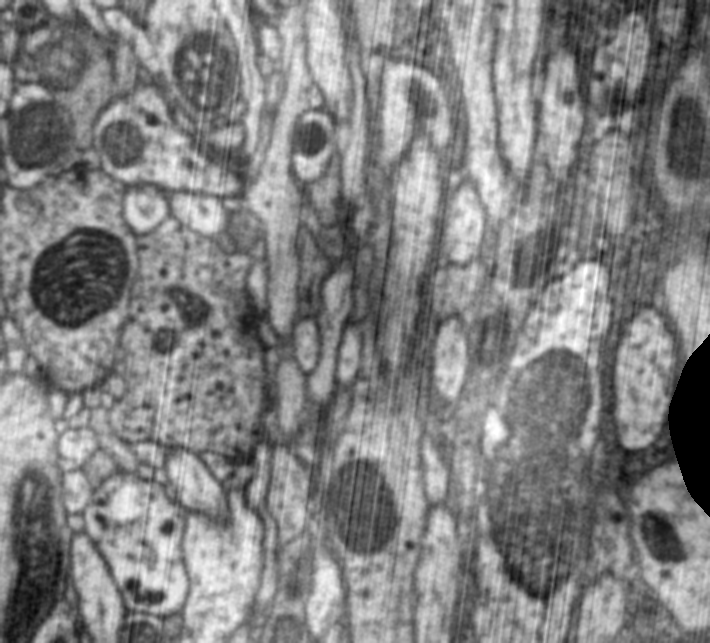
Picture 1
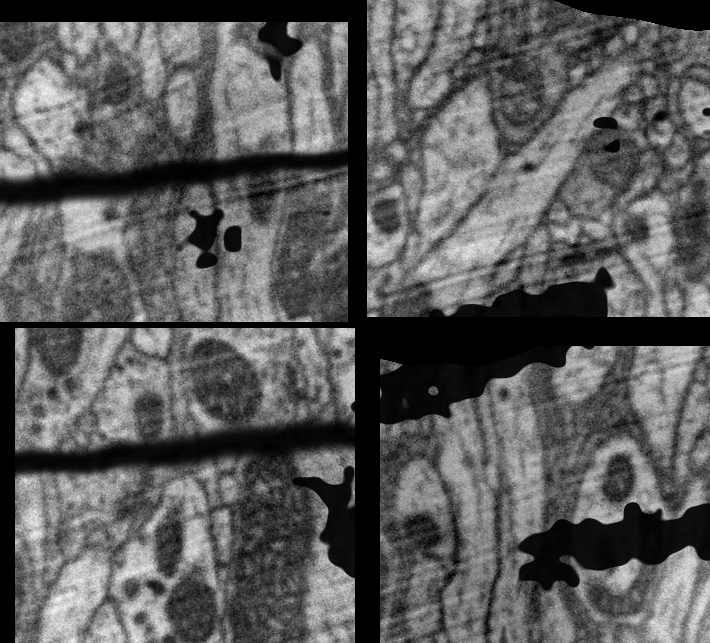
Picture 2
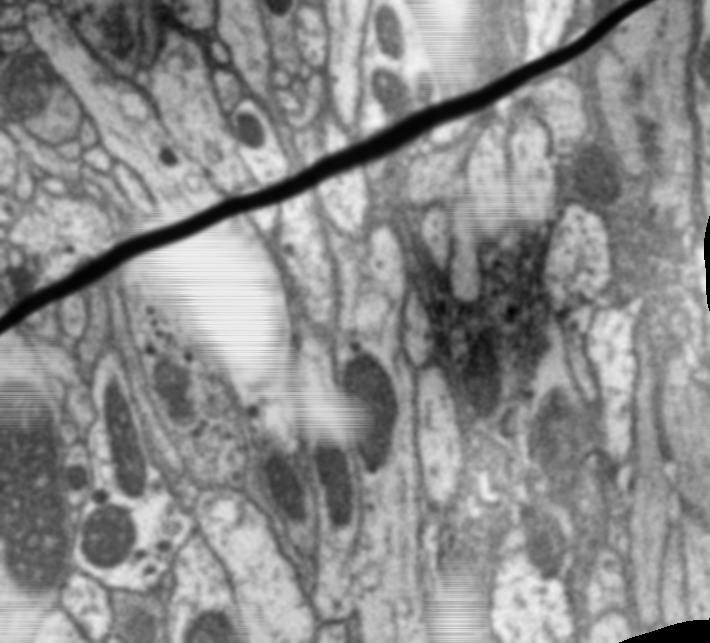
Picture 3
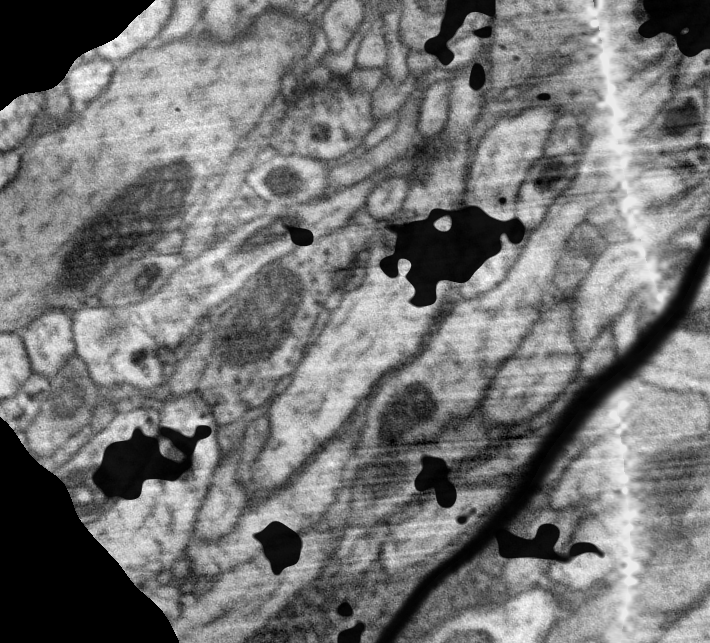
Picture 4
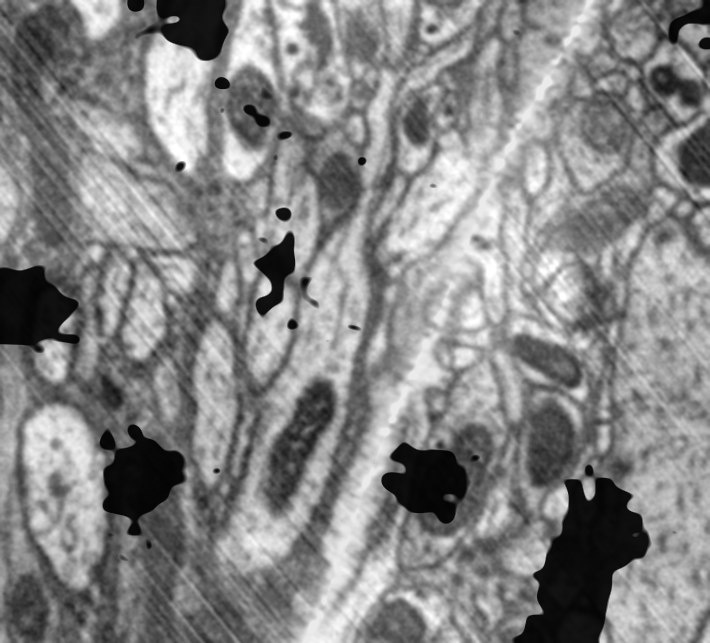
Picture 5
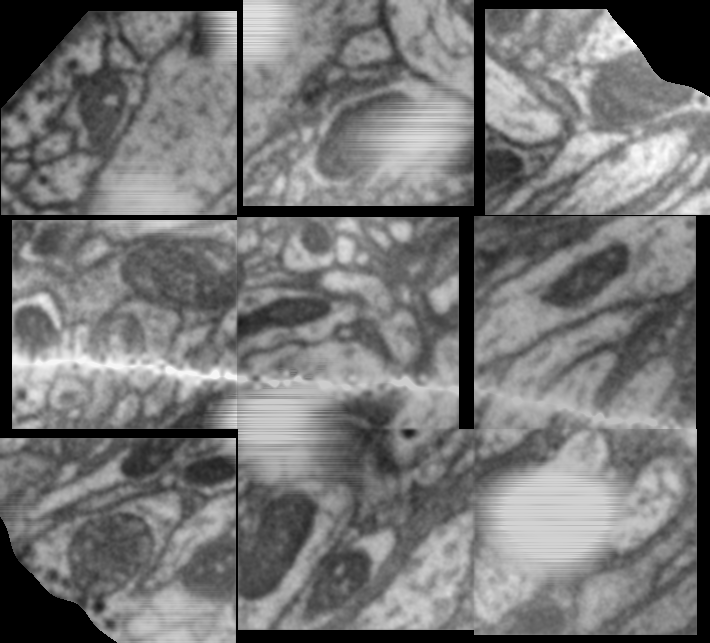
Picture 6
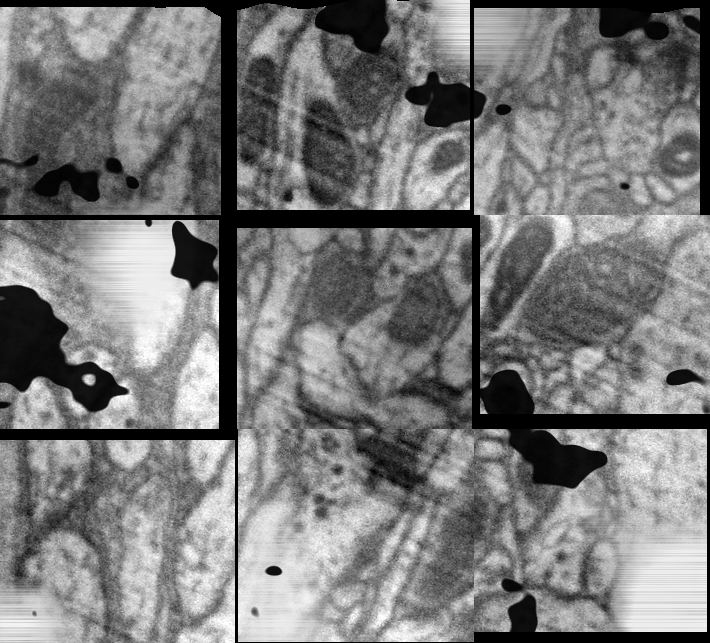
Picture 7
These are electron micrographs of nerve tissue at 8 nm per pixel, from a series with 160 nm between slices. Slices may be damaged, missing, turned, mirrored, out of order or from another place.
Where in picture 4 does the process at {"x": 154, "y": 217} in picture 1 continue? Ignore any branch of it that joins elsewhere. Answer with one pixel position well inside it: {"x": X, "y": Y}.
{"x": 388, "y": 199}

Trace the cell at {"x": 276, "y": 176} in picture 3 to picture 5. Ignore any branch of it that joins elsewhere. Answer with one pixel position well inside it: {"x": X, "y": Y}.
{"x": 415, "y": 136}

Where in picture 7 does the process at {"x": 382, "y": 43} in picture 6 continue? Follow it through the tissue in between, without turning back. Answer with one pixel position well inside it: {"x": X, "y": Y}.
{"x": 600, "y": 568}

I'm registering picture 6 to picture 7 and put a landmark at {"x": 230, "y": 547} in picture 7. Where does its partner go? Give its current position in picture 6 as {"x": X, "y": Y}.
{"x": 602, "y": 306}

